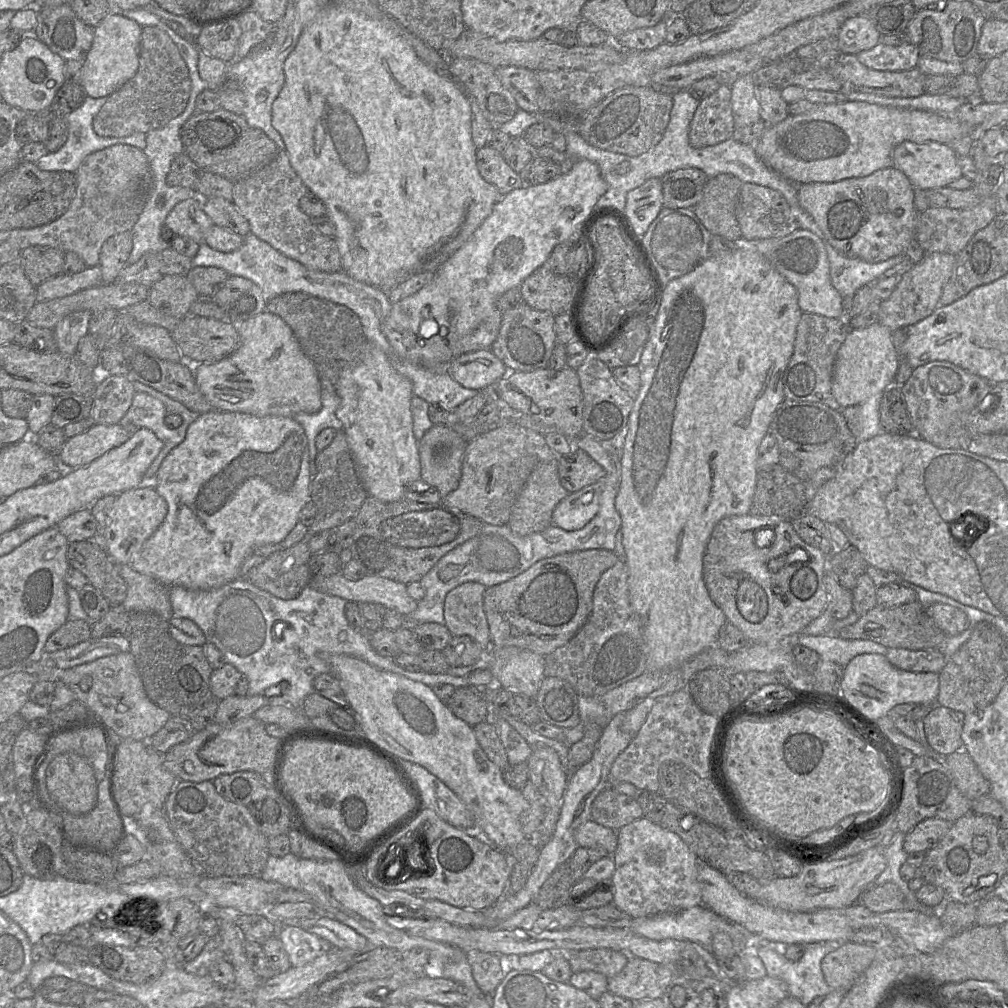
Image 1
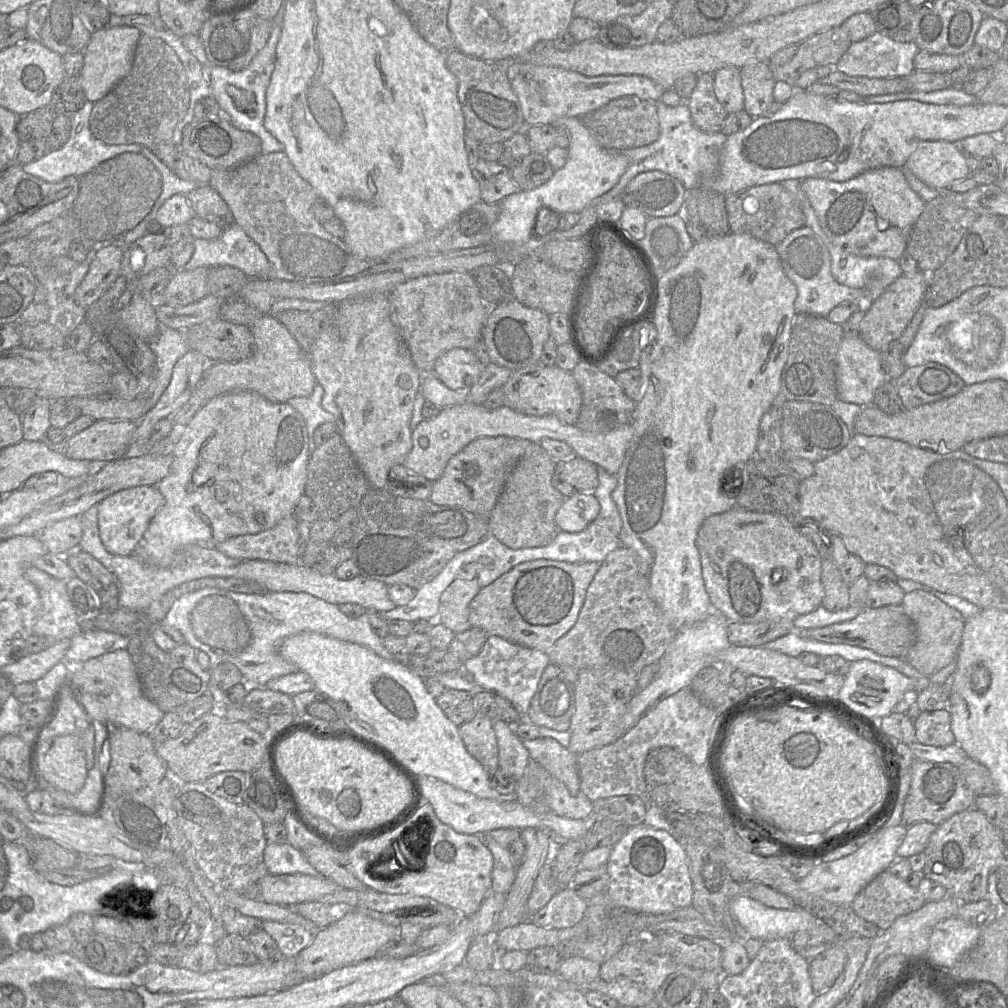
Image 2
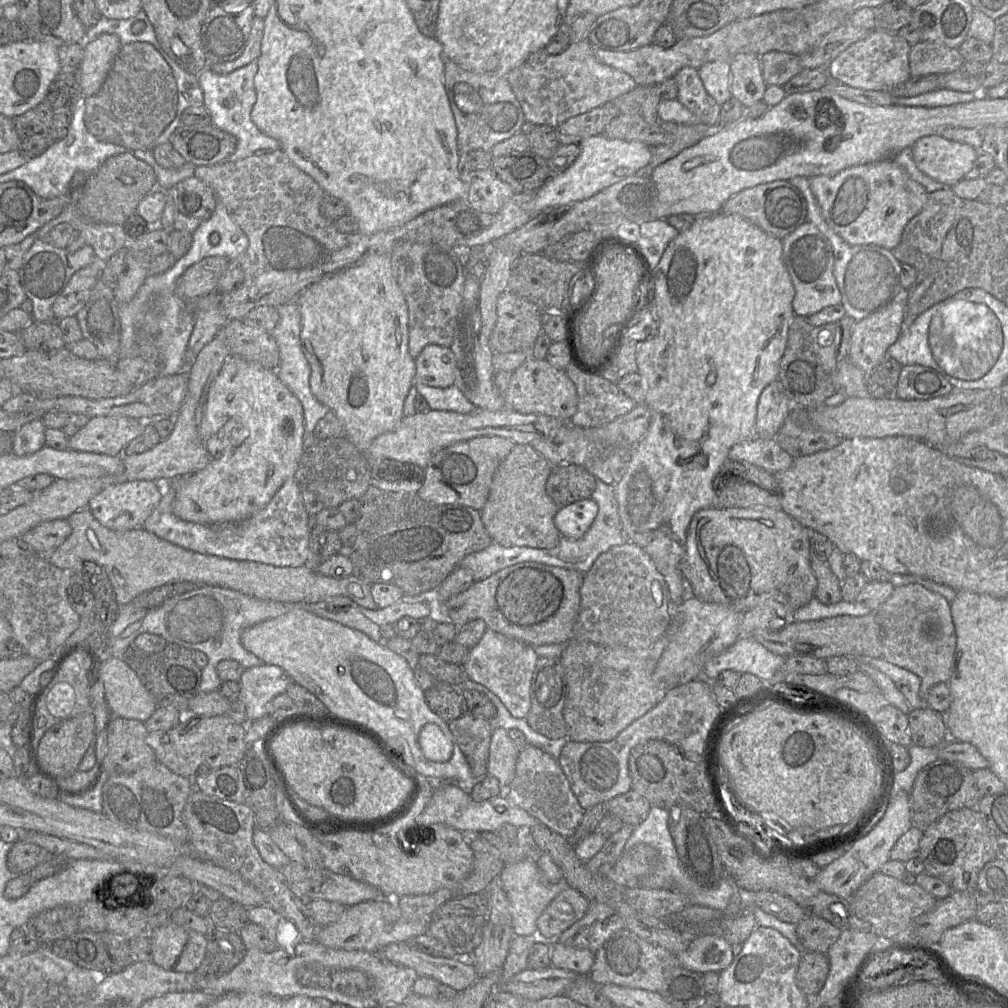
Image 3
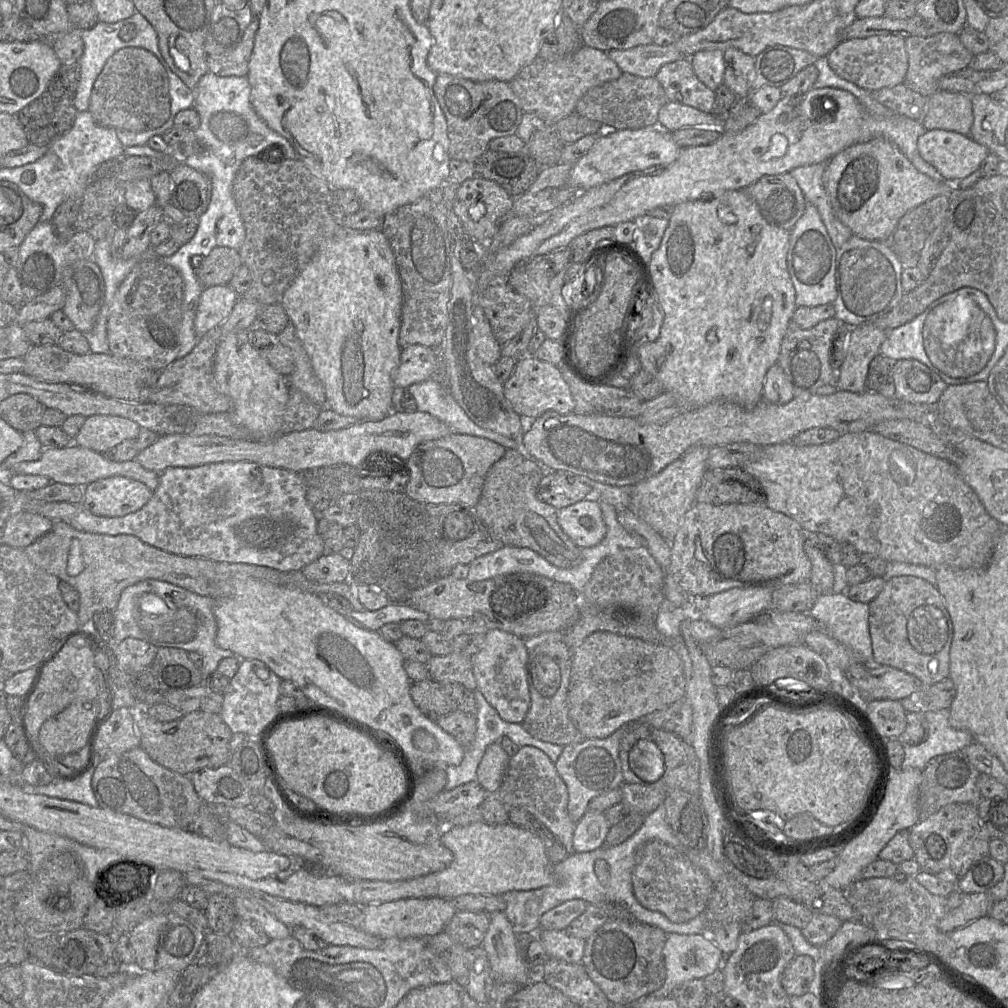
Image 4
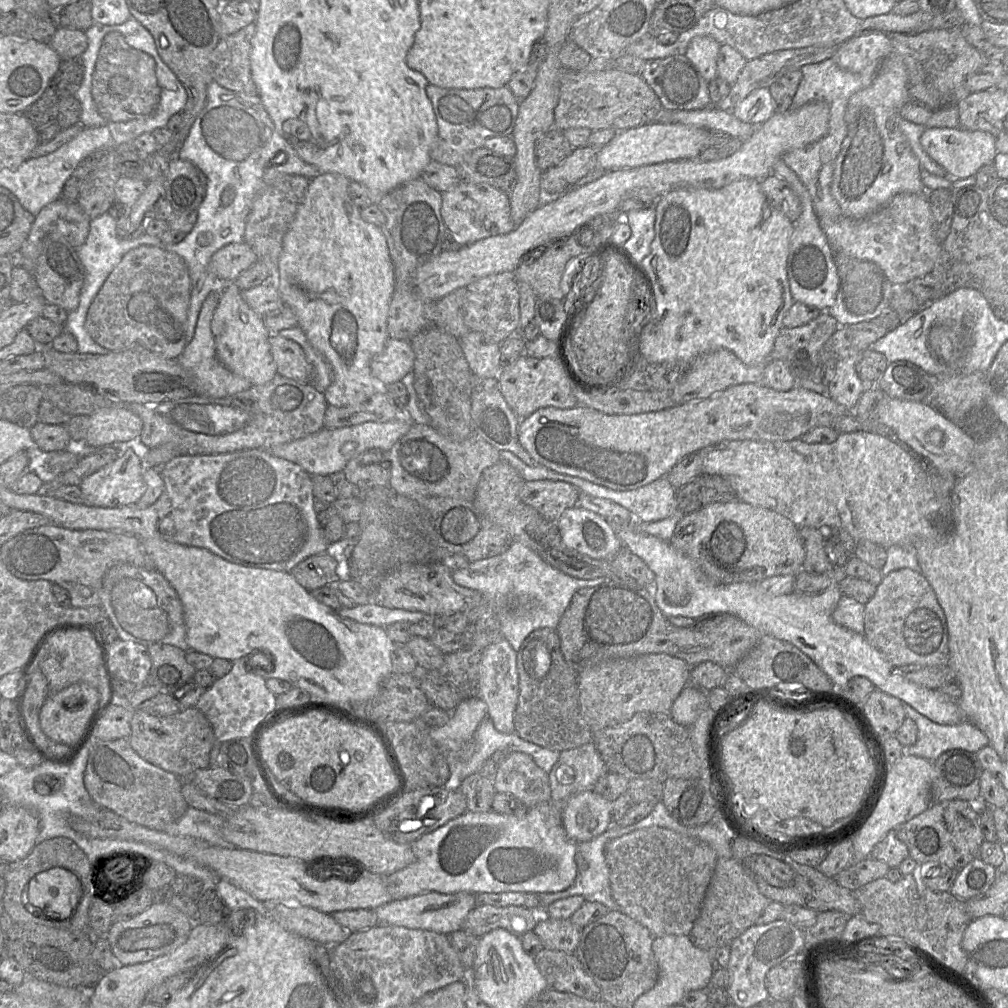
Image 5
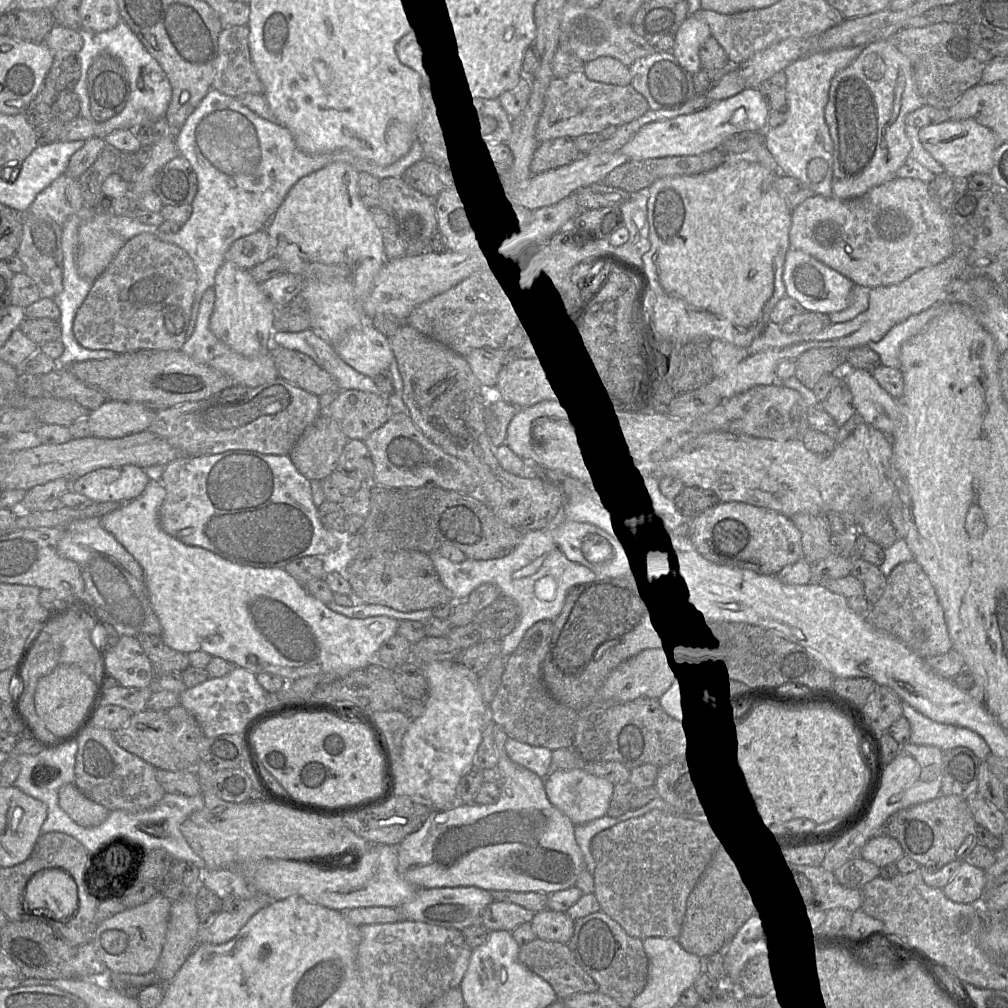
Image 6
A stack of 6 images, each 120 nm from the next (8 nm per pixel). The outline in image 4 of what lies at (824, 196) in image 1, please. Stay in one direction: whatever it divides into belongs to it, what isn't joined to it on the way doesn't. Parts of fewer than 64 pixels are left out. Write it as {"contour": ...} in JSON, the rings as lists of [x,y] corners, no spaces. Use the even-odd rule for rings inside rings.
{"contour":[[[883,137],[856,143],[828,161],[823,184],[835,216],[858,237],[887,243],[891,240],[899,220],[912,208],[939,195],[948,195],[949,181],[935,181],[918,171],[896,145]]]}

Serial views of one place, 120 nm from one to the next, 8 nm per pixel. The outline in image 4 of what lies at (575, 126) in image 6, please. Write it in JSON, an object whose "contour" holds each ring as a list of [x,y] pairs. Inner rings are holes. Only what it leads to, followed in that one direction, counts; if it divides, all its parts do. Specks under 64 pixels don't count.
{"contour":[[[628,73],[589,89],[577,102],[574,113],[600,122],[605,130],[641,129],[658,125],[660,109],[668,102],[655,77],[643,78]]]}

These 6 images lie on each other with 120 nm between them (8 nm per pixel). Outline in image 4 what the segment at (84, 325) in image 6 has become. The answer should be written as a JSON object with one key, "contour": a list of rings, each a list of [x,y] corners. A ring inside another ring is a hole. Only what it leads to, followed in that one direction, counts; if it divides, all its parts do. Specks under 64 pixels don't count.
{"contour":[[[159,258],[142,260],[120,284],[110,306],[107,339],[110,353],[154,371],[162,371],[178,358],[182,319],[183,281]]]}

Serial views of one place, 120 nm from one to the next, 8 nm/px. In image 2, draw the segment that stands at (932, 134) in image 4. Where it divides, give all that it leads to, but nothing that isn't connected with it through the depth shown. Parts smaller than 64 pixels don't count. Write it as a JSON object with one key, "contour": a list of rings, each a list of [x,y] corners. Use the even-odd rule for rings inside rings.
{"contour":[[[941,140],[920,142],[907,159],[905,167],[922,182],[938,189],[947,189],[955,181],[969,176],[964,151],[956,143]]]}

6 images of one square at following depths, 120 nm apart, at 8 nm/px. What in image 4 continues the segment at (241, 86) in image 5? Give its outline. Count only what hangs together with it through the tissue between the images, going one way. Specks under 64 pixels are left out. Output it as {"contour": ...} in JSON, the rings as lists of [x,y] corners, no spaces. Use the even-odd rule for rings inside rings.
{"contour":[[[255,16],[246,28],[240,43],[231,51],[207,56],[209,71],[217,76],[247,76],[249,61],[254,47],[255,34],[259,28]]]}

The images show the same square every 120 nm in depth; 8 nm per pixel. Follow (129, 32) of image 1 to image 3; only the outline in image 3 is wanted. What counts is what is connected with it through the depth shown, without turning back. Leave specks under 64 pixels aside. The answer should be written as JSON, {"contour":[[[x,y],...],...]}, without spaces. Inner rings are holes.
{"contour":[[[108,33],[83,44],[84,56],[80,71],[84,97],[95,95],[100,90],[121,47],[119,37]]]}

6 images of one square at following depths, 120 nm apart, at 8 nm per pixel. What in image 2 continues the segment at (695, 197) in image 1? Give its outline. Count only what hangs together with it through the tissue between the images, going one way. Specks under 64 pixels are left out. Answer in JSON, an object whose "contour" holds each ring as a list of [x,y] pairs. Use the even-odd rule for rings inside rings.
{"contour":[[[647,171],[635,176],[621,195],[625,207],[642,211],[648,218],[673,216],[682,212],[687,189],[676,178]]]}

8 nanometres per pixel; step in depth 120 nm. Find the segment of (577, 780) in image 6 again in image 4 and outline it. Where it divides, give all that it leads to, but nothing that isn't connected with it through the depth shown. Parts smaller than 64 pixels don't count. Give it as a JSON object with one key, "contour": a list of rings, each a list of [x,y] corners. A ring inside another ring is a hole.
{"contour":[[[587,810],[581,819],[576,822],[572,850],[588,852],[602,847],[610,827],[604,812]]]}

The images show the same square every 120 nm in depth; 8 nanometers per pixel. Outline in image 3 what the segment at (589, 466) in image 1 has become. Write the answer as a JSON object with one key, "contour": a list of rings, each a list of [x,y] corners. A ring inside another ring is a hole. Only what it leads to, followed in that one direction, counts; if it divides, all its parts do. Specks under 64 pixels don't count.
{"contour":[[[576,464],[552,466],[546,493],[558,507],[591,498],[596,478],[586,467]]]}

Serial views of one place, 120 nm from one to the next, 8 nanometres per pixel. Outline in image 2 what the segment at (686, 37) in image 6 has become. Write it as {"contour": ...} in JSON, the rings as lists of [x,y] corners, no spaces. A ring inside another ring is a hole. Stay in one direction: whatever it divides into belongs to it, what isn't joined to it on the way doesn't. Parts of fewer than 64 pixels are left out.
{"contour":[[[723,67],[713,74],[714,93],[727,114],[744,110],[744,93],[740,68]]]}

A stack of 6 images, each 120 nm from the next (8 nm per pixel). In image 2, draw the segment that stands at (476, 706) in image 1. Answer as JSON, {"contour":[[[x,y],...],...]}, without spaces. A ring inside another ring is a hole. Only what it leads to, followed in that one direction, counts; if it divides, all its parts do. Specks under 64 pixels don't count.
{"contour":[[[446,689],[435,700],[447,718],[457,727],[469,722],[477,715],[472,694],[469,692]]]}

